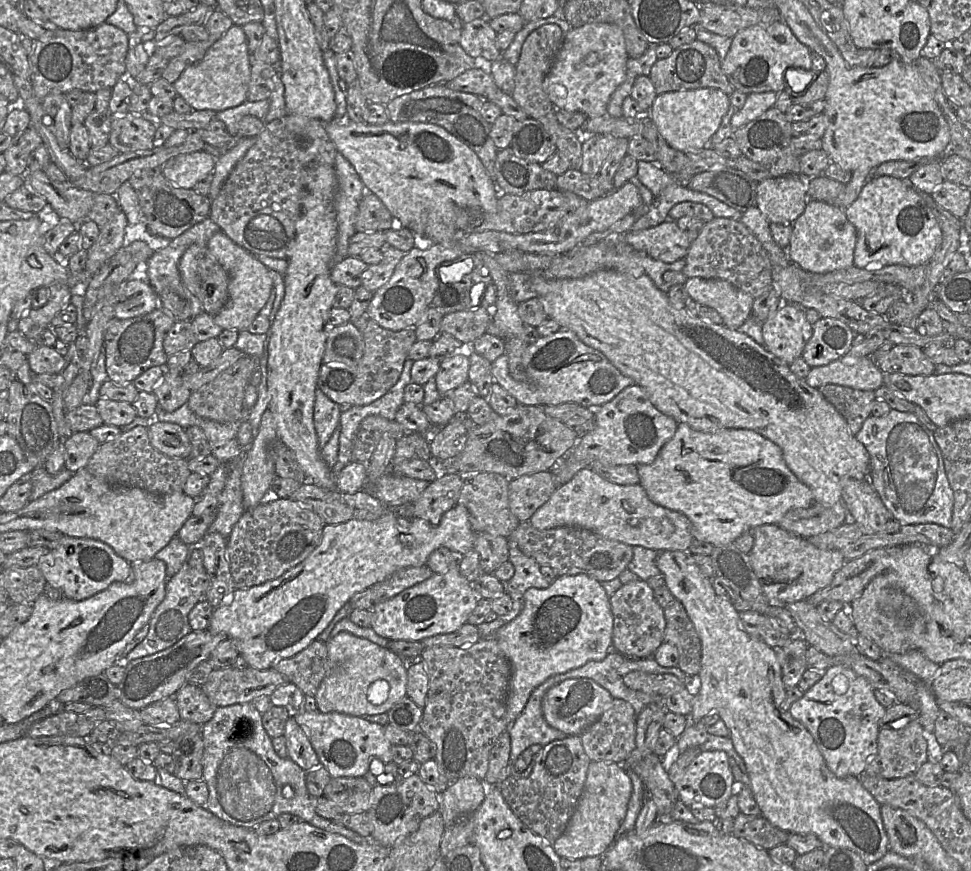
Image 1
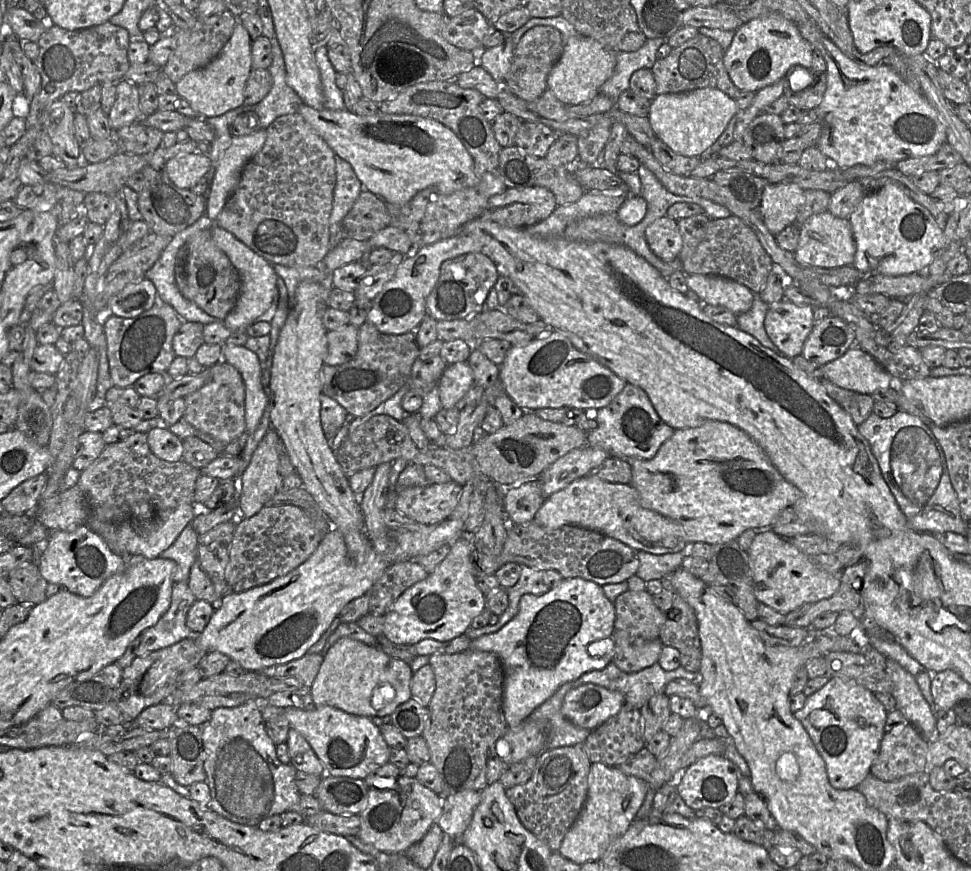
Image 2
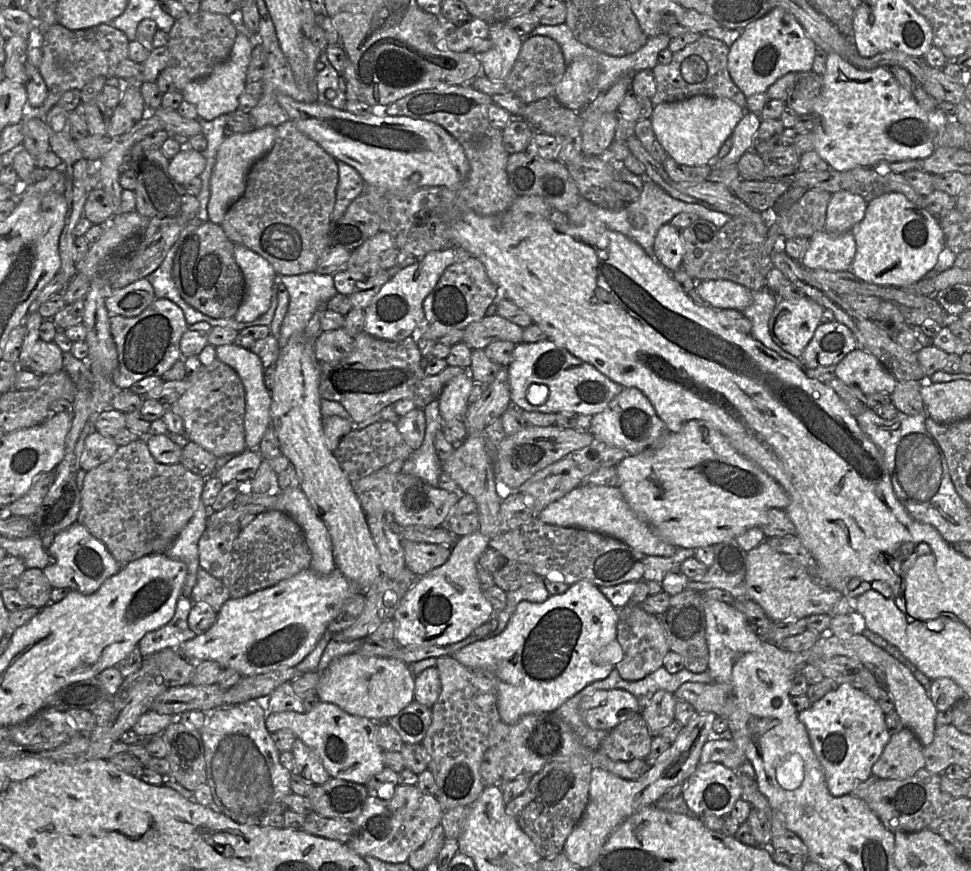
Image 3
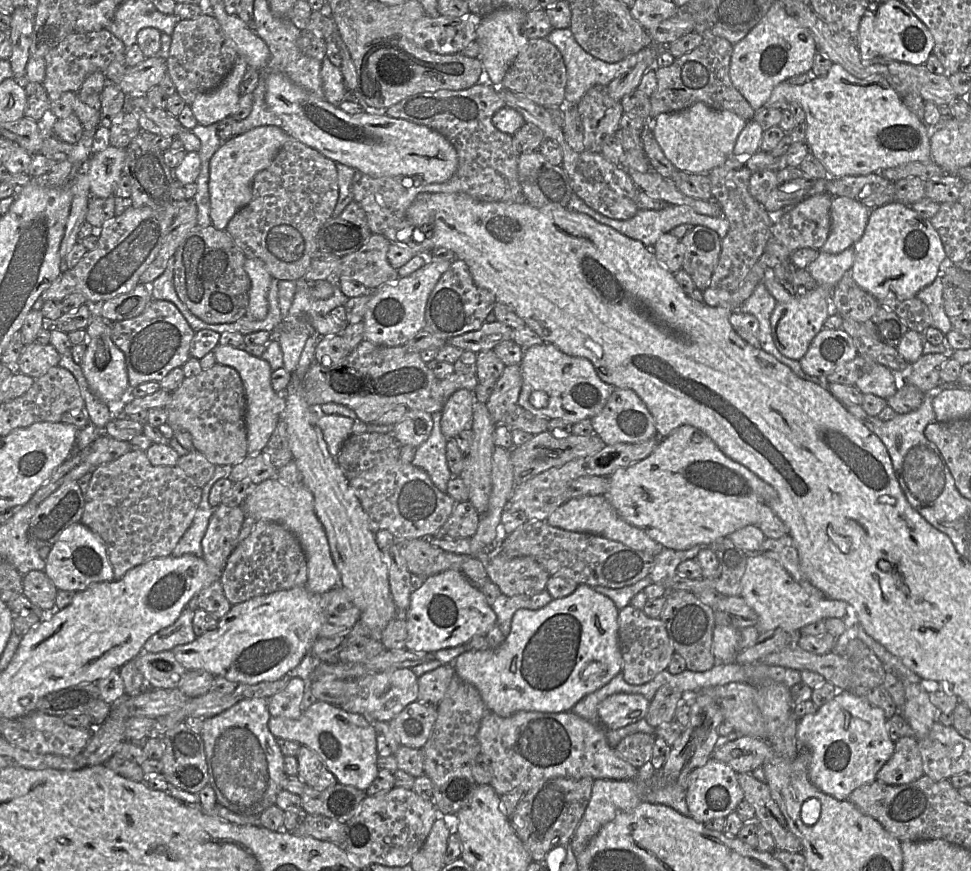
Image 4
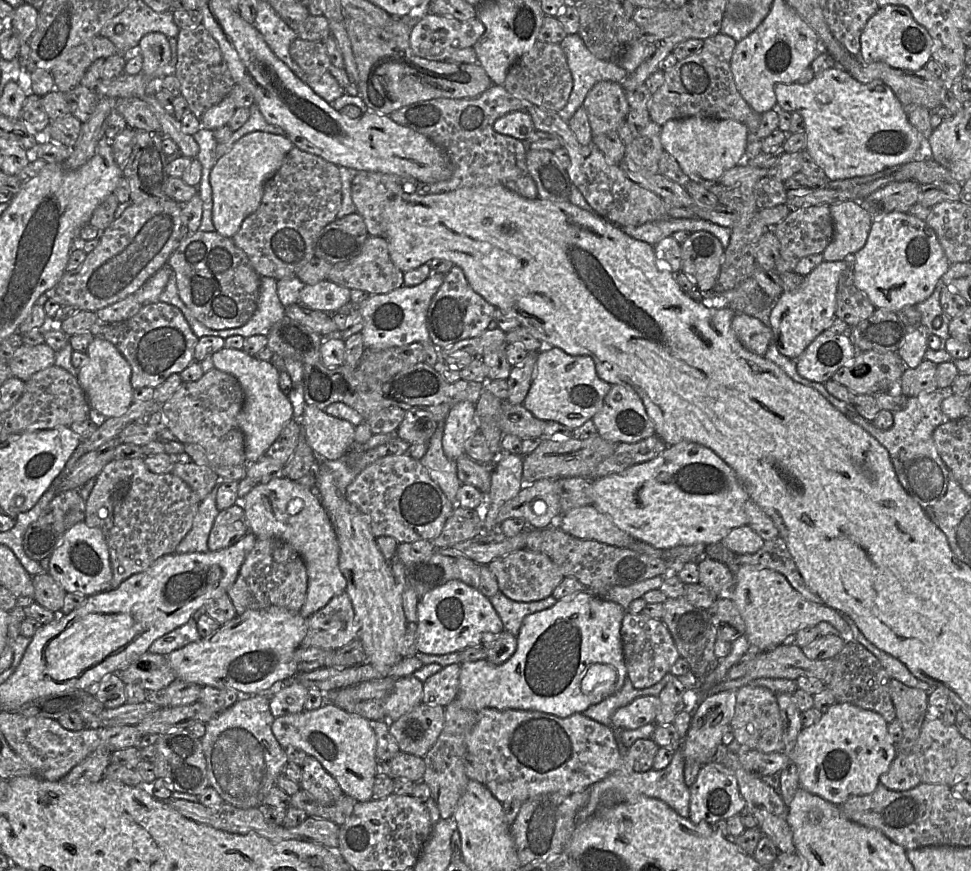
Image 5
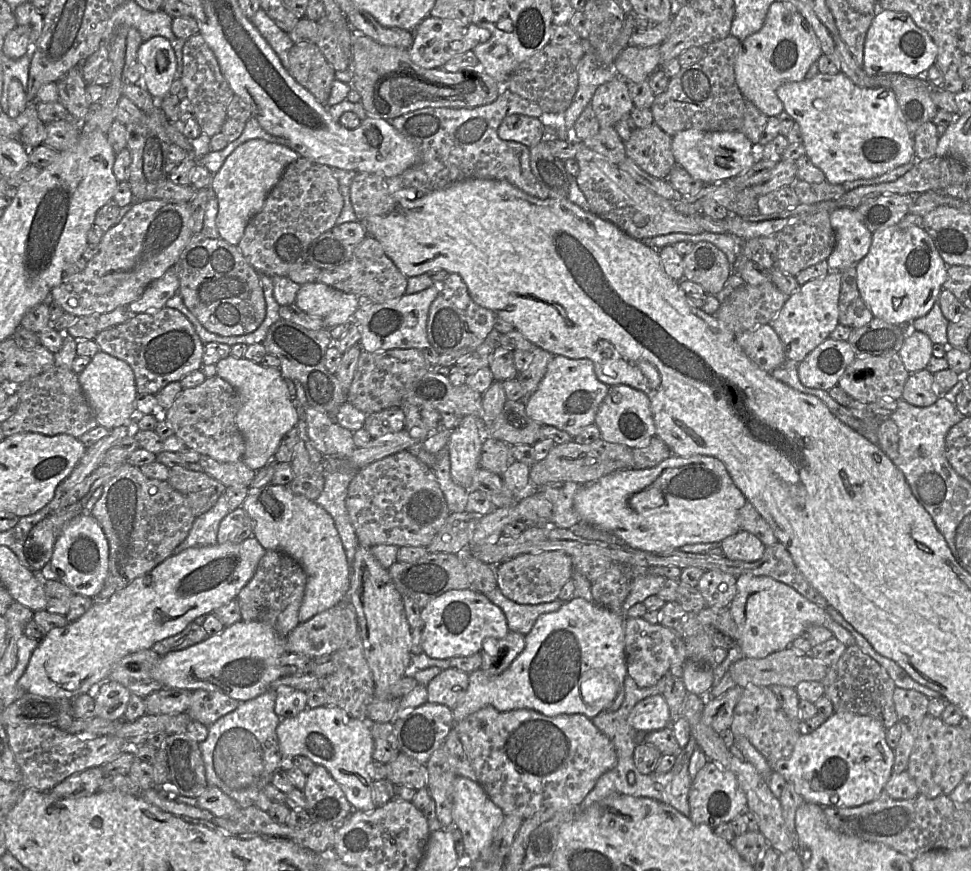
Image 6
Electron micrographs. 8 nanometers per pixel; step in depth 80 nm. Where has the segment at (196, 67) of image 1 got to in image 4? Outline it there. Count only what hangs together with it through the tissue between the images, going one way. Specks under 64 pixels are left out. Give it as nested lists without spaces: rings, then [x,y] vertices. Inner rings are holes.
[[[238,56],[232,70],[216,89],[196,96],[190,107],[200,125],[218,123],[236,111],[239,86],[247,67],[245,59]]]

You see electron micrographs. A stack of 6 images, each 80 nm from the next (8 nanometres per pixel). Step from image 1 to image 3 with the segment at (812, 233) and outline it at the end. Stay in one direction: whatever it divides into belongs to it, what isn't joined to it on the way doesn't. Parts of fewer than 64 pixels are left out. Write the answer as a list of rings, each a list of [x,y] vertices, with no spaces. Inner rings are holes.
[[[825,229],[815,232],[801,260],[808,270],[850,271],[856,254],[856,243],[852,231],[831,234]]]

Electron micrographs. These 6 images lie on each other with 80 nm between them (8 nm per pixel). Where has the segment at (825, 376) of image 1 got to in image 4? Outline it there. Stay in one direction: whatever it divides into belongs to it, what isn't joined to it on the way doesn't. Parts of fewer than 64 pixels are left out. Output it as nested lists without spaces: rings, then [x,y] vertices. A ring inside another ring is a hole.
[[[877,363],[857,380],[855,386],[863,394],[874,394],[887,400],[896,393],[898,381],[893,371]]]

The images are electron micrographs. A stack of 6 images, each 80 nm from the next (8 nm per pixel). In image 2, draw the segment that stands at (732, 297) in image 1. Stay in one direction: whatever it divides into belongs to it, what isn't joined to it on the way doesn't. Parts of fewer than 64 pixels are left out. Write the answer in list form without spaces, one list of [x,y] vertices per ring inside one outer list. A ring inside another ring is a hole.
[[[687,275],[687,285],[703,304],[724,307],[736,316],[747,312],[755,299],[749,288],[723,276]]]

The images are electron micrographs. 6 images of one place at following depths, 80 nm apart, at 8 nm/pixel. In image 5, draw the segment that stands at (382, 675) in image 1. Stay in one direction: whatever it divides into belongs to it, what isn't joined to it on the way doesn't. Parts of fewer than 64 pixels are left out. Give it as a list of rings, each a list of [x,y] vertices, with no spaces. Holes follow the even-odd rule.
[[[413,675],[396,679],[394,688],[385,701],[384,720],[394,721],[422,703],[423,682]]]

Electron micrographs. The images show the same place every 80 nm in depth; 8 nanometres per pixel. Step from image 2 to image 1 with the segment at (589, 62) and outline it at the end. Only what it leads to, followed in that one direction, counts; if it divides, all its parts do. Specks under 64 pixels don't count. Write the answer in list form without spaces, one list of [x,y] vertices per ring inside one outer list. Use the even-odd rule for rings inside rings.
[[[589,23],[572,28],[543,80],[543,91],[557,110],[583,112],[588,118],[602,116],[612,93],[626,79],[628,58],[623,32],[617,25]]]

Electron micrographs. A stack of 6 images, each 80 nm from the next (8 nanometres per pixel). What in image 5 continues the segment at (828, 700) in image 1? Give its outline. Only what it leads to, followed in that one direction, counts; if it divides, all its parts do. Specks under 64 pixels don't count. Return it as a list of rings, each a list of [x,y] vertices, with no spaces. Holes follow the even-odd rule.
[[[837,702],[822,715],[819,722],[802,728],[790,759],[798,768],[800,787],[831,803],[841,805],[852,796],[874,792],[880,783],[880,776],[888,771],[896,755],[897,744],[889,734],[888,723],[880,714],[851,703]]]

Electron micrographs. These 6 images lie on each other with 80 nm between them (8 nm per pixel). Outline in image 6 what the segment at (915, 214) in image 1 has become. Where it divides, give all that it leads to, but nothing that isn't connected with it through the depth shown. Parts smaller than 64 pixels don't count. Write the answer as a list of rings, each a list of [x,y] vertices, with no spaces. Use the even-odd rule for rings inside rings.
[[[894,225],[873,234],[868,254],[856,264],[857,286],[874,317],[900,325],[932,309],[947,279],[948,267],[924,228]]]

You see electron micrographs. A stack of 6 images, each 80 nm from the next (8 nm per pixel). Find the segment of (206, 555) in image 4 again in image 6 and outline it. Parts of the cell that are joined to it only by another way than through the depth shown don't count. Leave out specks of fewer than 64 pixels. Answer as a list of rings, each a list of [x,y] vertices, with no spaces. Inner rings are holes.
[[[243,507],[230,511],[220,522],[217,543],[241,543],[253,535],[253,522]]]

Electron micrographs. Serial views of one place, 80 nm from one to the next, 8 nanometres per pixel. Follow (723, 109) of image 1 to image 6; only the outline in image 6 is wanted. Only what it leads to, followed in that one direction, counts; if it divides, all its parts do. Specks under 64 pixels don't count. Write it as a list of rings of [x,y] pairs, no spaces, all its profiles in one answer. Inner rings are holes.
[[[687,129],[672,136],[671,142],[676,164],[704,184],[724,182],[748,171],[755,163],[751,147],[750,140],[740,131],[707,132]]]

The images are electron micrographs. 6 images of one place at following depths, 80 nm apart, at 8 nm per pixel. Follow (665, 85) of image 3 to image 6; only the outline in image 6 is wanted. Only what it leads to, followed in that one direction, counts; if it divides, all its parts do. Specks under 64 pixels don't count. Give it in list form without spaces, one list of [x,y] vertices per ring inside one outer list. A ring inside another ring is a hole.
[[[731,34],[706,46],[705,56],[697,63],[681,66],[680,71],[669,79],[667,88],[661,94],[655,95],[650,107],[654,122],[668,135],[687,129],[707,132],[739,131],[744,120],[745,101],[737,87],[734,75],[734,62],[740,49],[741,41]]]

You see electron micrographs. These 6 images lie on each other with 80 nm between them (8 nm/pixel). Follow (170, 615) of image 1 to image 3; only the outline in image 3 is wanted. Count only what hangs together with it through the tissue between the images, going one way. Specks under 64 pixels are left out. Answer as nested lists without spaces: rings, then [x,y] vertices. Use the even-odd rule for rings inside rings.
[[[182,594],[177,601],[173,618],[166,625],[146,633],[140,639],[138,647],[144,658],[166,649],[176,649],[197,636],[188,625],[193,604],[191,598]]]

